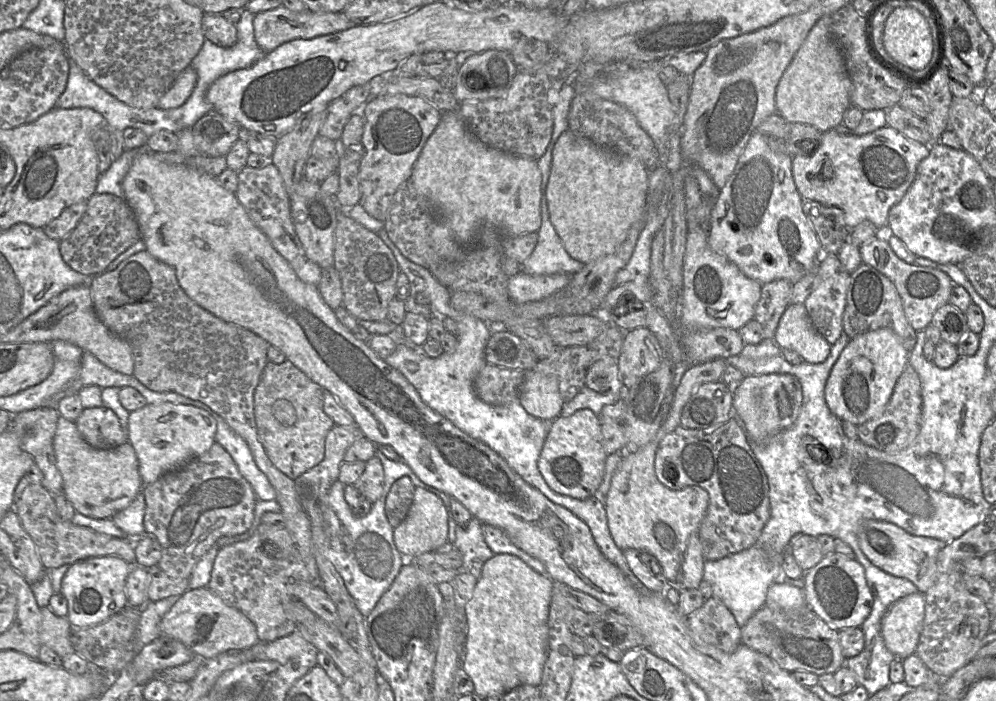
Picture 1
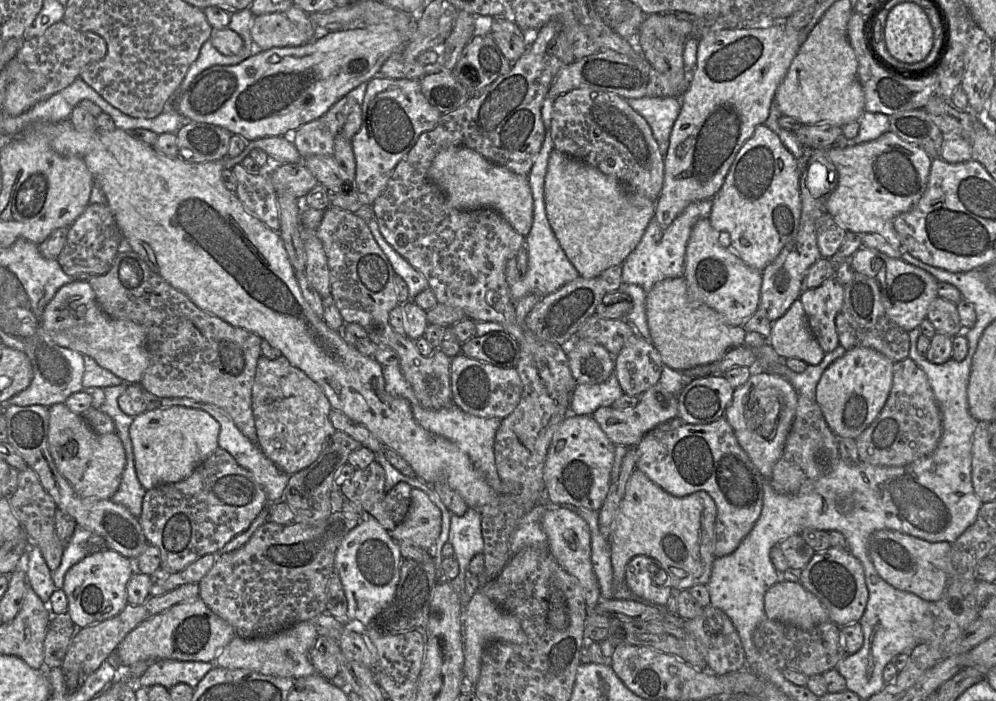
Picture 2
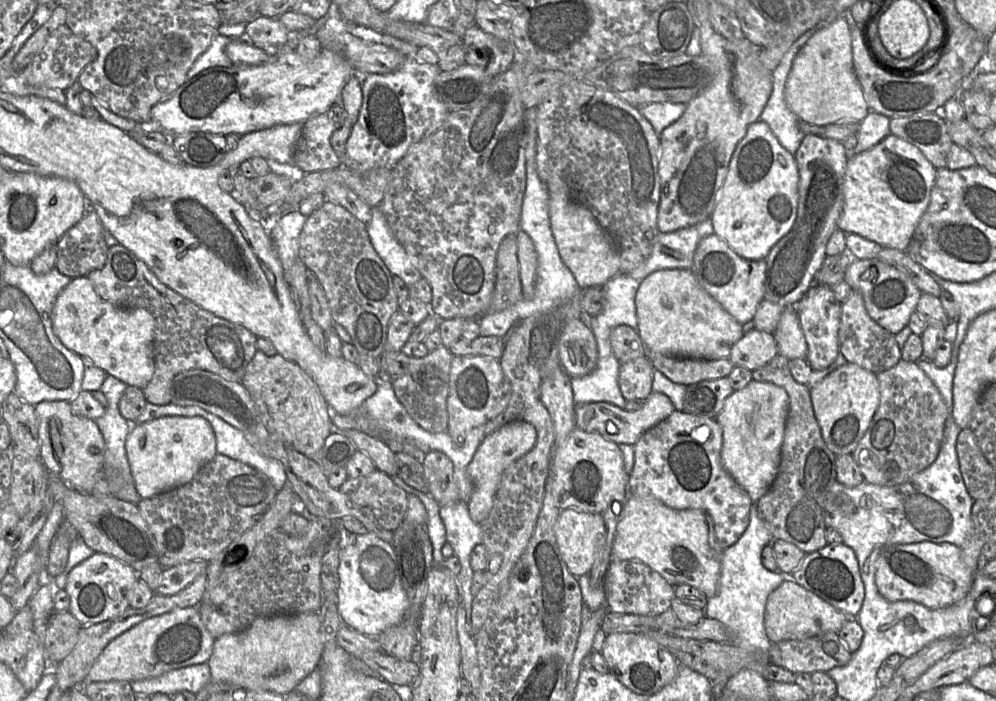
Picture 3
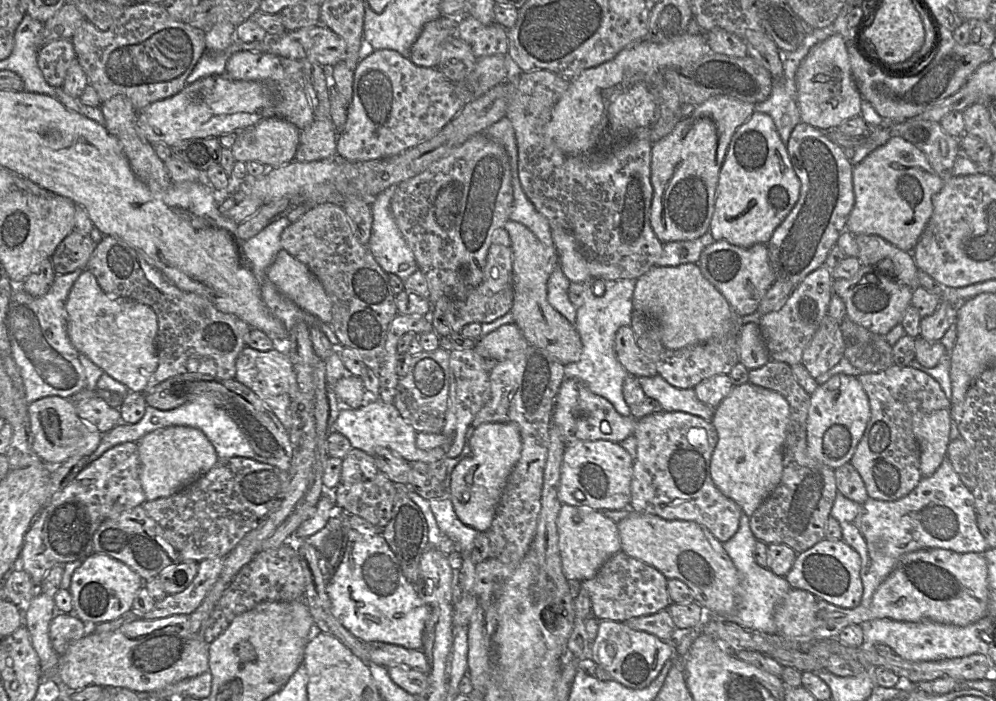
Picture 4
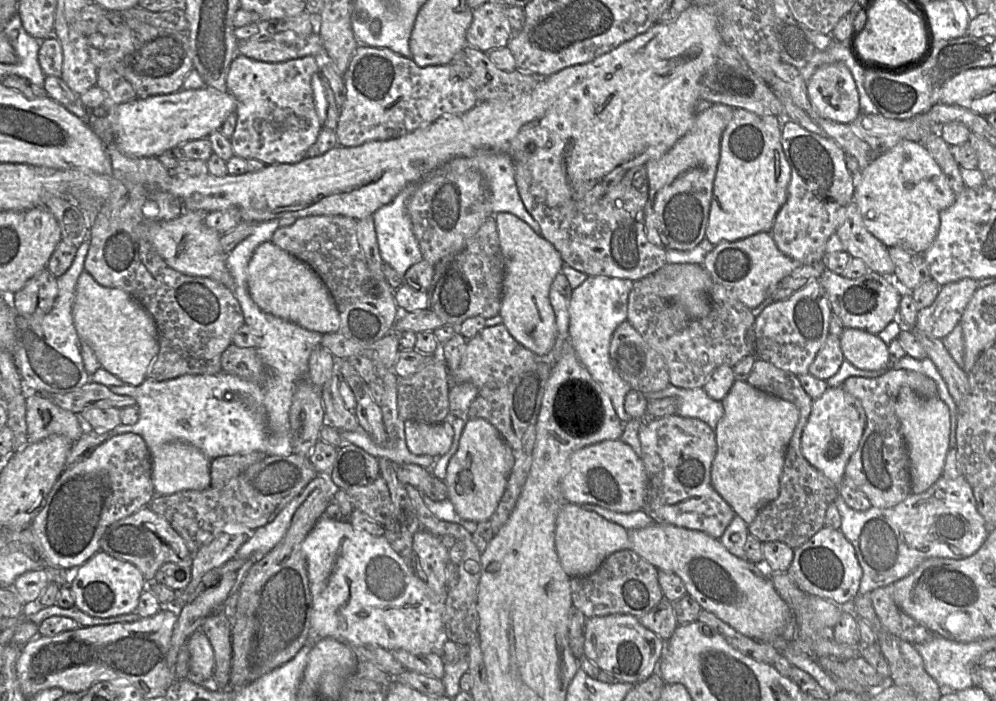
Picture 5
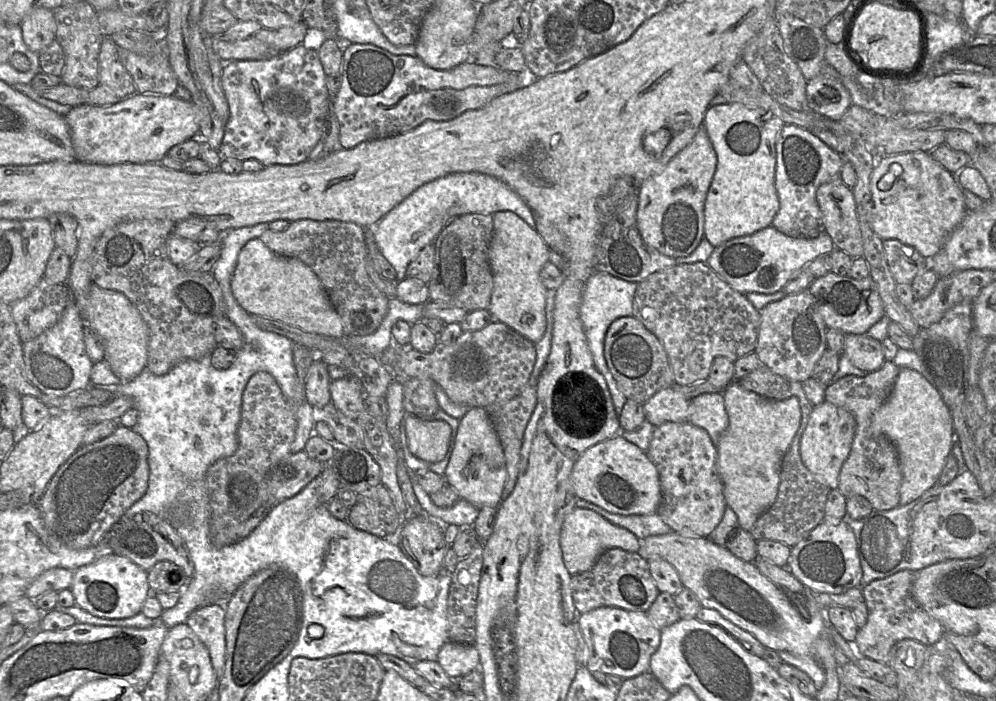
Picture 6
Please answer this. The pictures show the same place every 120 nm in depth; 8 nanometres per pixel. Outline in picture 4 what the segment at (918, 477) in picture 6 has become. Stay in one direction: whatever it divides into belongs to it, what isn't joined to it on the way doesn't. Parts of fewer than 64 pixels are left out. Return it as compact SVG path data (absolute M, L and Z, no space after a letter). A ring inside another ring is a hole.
M949 409L928 413L917 411L913 414L912 428L920 449L922 477L931 476L945 458L951 441L951 421Z

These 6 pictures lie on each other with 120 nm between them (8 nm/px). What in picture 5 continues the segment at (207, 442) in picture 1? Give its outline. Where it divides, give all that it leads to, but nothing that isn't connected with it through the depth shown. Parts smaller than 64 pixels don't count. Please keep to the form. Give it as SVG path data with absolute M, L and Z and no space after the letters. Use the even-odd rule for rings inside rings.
M170 442L160 446L152 457L152 484L157 496L186 490L204 490L210 486L210 461L198 448L185 442Z

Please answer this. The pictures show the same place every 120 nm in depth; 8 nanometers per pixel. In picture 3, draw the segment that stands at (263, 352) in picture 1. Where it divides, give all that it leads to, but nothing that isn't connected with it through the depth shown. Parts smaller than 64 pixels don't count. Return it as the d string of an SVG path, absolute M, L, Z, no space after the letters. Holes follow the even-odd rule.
M121 244L109 247L104 267L90 272L87 277L90 279L96 293L104 301L124 309L144 308L155 318L156 325L153 338L154 374L149 383L142 389L148 403L155 405L169 404L171 401L170 387L174 377L187 370L205 370L218 374L226 380L241 382L247 365L257 351L257 336L251 331L204 310L167 287L142 260Z

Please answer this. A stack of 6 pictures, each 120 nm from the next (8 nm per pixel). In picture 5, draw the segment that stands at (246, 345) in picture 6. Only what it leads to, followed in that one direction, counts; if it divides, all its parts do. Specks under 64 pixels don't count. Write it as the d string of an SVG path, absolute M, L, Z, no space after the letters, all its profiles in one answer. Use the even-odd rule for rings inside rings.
M279 219L257 223L253 232L229 252L226 259L234 280L233 294L243 312L244 324L260 338L256 351L266 368L265 383L258 386L222 371L214 375L185 374L160 382L146 378L138 386L124 383L121 387L108 387L114 394L134 398L140 414L135 424L118 425L108 432L108 438L123 433L138 434L151 453L166 443L185 442L198 448L208 459L256 451L267 456L293 453L289 424L293 395L298 382L308 377L310 354L320 346L323 334L264 312L250 297L248 263L255 249L271 241L278 228Z

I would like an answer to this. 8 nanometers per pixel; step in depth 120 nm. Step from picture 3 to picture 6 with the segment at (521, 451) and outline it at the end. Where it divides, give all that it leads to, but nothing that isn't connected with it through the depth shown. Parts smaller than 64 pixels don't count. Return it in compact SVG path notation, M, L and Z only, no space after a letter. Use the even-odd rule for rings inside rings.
M472 407L460 419L454 448L445 470L446 483L460 496L476 507L498 508L507 480L506 459L500 439L493 427L487 411L482 407Z

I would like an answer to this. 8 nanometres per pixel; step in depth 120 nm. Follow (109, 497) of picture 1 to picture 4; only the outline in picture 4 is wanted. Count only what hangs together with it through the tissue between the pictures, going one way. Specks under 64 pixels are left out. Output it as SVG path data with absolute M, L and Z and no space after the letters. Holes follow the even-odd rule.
M47 396L29 404L33 449L47 465L56 466L72 456L89 456L99 446L102 433L84 422L76 413L76 405L70 399Z

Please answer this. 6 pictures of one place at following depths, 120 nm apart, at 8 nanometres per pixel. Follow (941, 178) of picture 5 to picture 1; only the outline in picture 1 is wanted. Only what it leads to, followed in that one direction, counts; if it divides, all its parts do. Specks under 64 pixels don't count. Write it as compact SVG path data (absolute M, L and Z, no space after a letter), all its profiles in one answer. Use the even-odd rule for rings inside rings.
M889 126L861 136L844 136L832 129L824 132L818 143L806 148L801 149L806 153L798 154L792 160L792 176L797 191L803 200L837 208L848 229L863 221L870 221L878 229L887 227L889 210L903 198L916 177L919 163L929 155L929 145L909 140Z

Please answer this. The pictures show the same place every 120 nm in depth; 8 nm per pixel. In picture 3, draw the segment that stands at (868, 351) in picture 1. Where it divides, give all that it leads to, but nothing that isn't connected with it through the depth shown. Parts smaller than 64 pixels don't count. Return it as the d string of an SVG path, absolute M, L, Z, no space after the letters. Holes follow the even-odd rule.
M848 362L822 379L810 393L814 415L827 447L836 456L852 454L879 407L877 374Z

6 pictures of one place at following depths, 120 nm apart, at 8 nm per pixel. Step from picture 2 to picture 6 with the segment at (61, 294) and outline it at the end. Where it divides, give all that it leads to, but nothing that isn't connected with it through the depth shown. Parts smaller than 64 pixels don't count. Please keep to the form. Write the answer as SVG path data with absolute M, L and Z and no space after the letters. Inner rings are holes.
M92 282L82 319L101 340L105 360L121 380L130 381L147 367L148 326L137 308L123 293L102 289Z

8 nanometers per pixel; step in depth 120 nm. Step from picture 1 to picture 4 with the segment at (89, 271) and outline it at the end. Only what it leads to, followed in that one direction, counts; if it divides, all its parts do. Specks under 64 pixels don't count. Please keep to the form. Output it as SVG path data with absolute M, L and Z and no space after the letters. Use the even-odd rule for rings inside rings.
M73 231L55 250L52 264L56 275L72 273L77 269L86 269L97 246L90 235Z

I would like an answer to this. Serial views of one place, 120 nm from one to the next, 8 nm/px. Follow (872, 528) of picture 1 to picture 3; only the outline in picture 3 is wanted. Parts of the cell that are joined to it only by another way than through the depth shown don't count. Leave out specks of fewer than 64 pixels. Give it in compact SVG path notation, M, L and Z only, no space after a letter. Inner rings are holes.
M929 541L891 544L883 548L875 575L879 593L888 601L911 600L931 609L951 606L970 592L974 573L965 564L960 547Z

